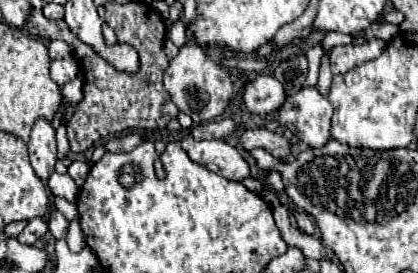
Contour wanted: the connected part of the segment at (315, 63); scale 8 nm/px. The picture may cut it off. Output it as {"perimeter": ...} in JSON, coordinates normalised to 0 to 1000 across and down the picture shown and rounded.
{"perimeter":[[[766,161],[749,168],[732,190],[737,227],[737,267],[730,289],[727,319],[751,319],[761,297],[766,223],[773,201]]]}

